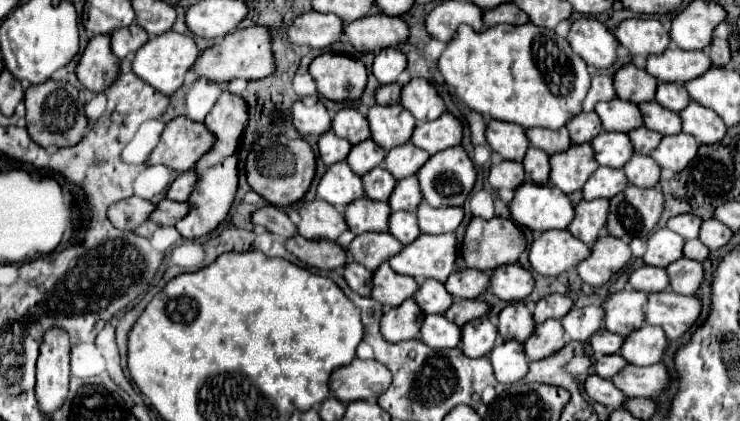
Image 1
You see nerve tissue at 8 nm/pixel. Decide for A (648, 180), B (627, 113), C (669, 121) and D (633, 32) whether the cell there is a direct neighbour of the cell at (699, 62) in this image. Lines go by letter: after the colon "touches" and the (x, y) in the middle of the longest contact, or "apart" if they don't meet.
A: apart
B: apart
C: apart
D: touches (661, 53)

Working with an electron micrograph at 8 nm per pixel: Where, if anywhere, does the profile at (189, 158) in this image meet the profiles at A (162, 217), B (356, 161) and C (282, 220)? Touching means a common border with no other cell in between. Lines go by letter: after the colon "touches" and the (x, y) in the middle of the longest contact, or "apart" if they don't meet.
A: apart
B: apart
C: apart

